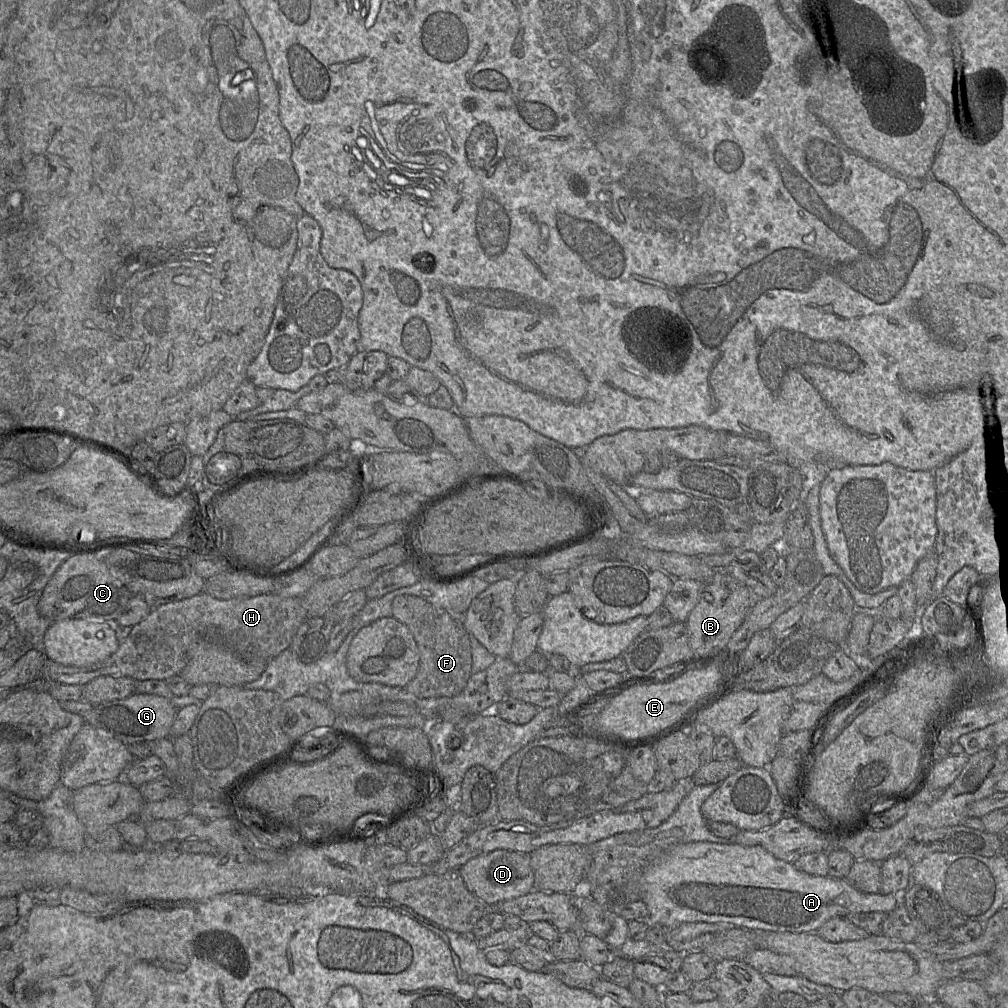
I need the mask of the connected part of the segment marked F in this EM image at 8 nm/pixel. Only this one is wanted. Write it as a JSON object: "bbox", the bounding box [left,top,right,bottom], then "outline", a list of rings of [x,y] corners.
{"bbox":[392,595,472,698],"outline":[[[411,595],[397,596],[393,600],[392,617],[409,628],[419,650],[417,674],[405,689],[417,698],[453,697],[460,694],[472,675],[470,639],[461,621],[454,620],[444,609]]]}

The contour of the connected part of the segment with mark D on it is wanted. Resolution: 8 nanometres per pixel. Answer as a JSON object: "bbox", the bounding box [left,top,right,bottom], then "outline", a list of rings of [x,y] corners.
{"bbox":[459,849,535,906],"outline":[[[497,849],[470,859],[459,869],[466,888],[486,906],[512,900],[535,889],[534,872],[528,853]]]}

